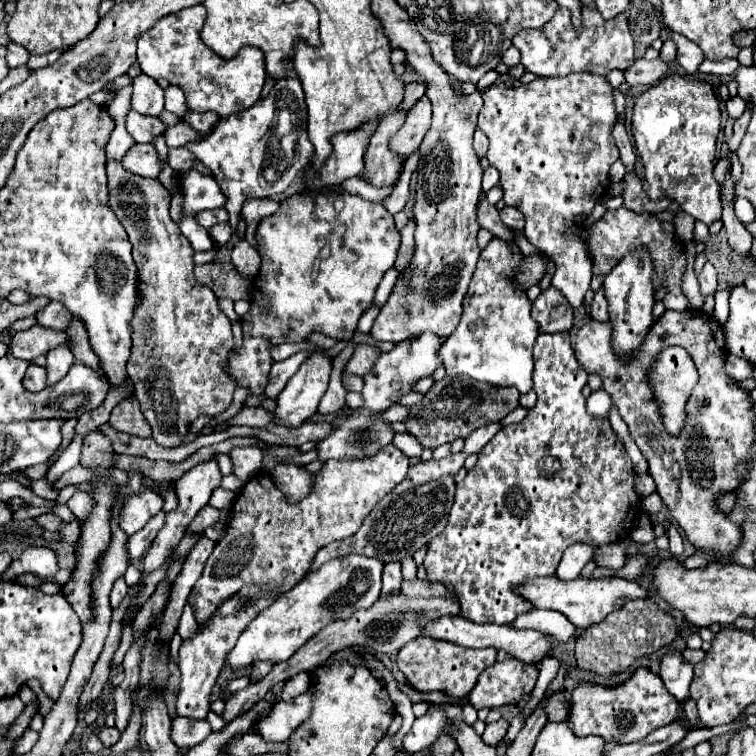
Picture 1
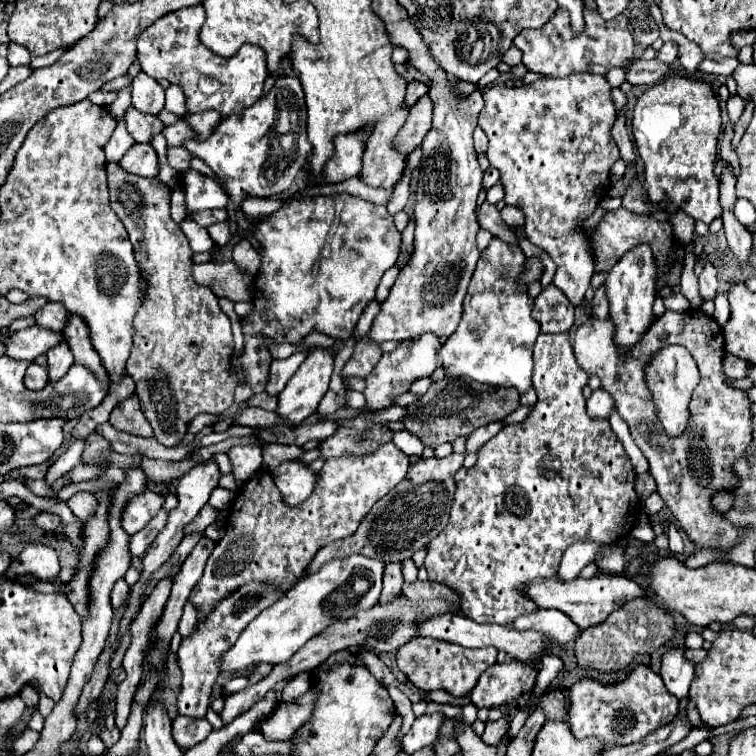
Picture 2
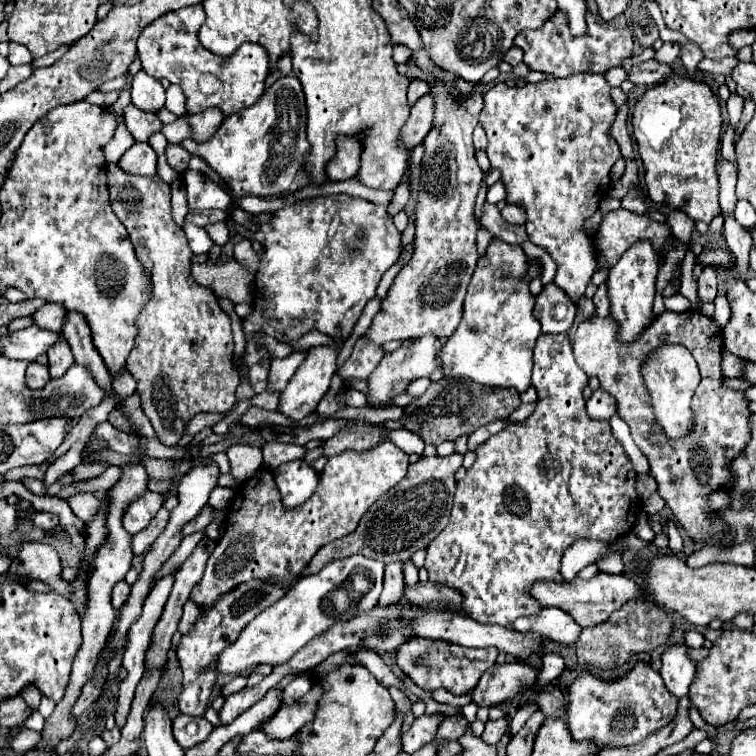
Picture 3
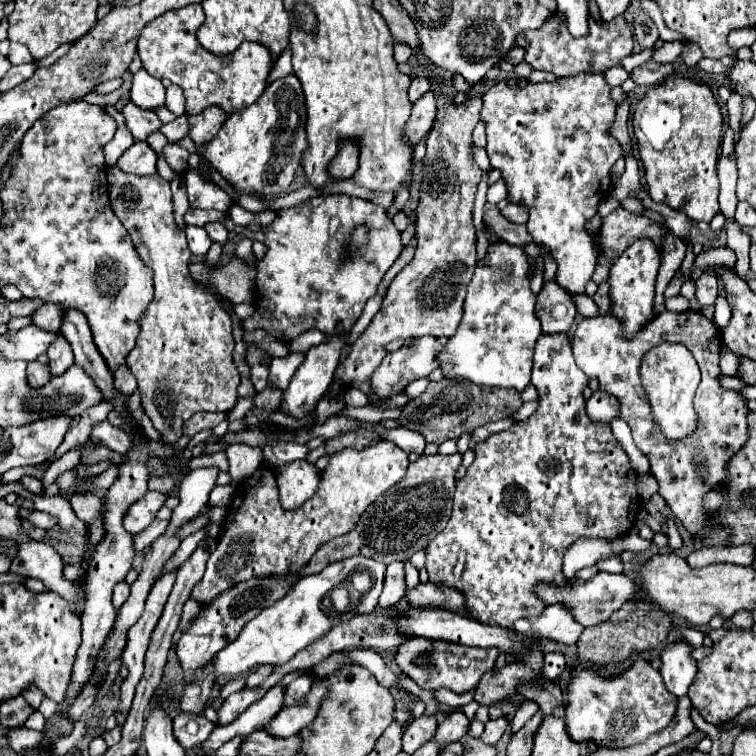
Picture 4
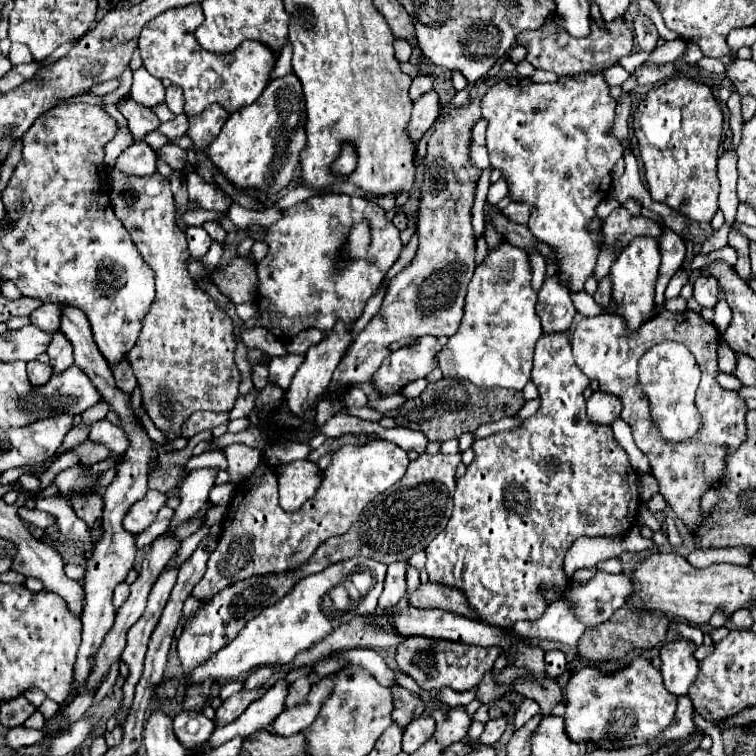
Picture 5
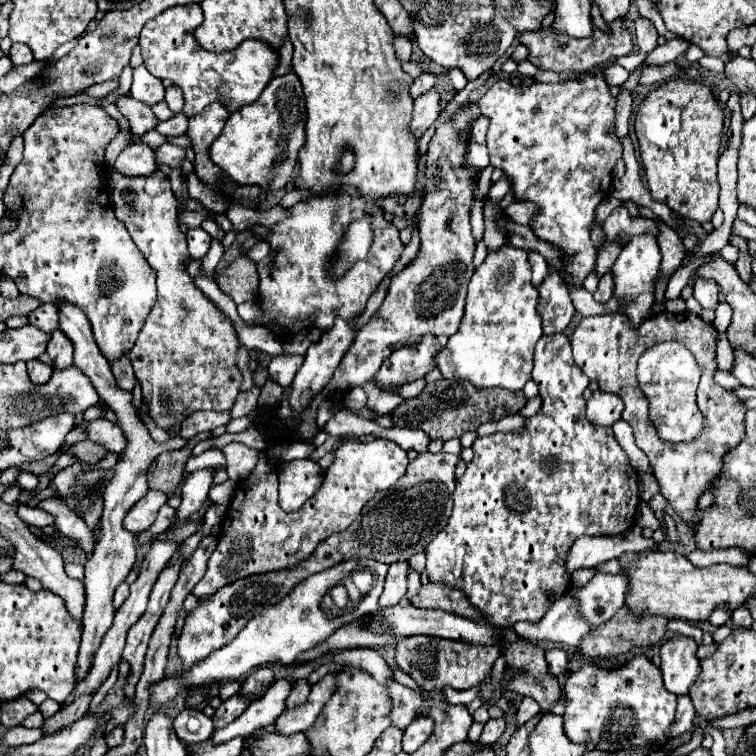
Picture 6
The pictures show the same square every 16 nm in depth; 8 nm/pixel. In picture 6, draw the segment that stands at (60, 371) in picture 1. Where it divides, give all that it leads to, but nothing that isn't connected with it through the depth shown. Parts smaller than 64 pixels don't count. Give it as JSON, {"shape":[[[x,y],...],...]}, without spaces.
{"shape":[[[58,330],[52,332],[52,340],[48,344],[48,356],[52,358],[54,370],[66,370],[72,366],[72,344],[68,344],[68,338]]]}

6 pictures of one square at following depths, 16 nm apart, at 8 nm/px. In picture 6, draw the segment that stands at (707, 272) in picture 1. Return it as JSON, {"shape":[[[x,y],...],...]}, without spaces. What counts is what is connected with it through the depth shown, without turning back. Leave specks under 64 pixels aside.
{"shape":[[[698,278],[694,282],[694,298],[700,302],[702,308],[714,310],[716,304],[718,304],[718,286],[716,286],[716,282]]]}

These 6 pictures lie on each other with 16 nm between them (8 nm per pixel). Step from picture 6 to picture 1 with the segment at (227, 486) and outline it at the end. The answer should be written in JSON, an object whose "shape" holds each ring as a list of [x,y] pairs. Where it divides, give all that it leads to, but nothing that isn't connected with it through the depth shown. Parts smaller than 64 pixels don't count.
{"shape":[[[219,487],[212,493],[209,505],[218,508],[218,510],[228,510],[234,500],[236,500],[236,492],[230,492],[230,490]]]}

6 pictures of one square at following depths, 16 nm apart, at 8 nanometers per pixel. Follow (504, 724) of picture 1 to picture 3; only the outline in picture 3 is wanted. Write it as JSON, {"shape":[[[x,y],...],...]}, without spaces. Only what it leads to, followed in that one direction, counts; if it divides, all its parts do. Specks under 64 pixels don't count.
{"shape":[[[500,718],[496,722],[486,722],[486,730],[482,734],[482,740],[486,744],[498,744],[500,738],[506,734],[506,730],[508,730],[508,722],[504,718]]]}

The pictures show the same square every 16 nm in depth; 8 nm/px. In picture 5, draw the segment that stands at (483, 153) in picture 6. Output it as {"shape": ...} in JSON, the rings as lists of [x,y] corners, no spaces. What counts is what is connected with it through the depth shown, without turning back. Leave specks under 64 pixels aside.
{"shape":[[[472,143],[470,146],[470,160],[481,170],[490,166],[488,151],[485,146],[478,146]]]}

